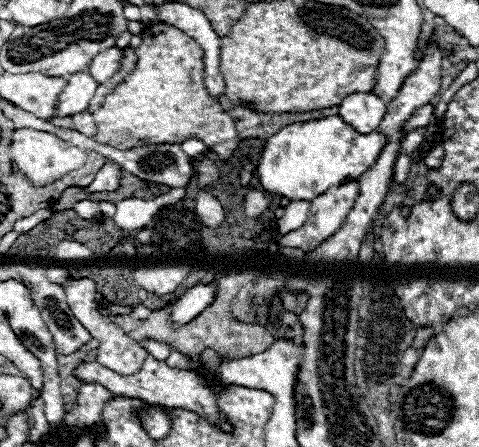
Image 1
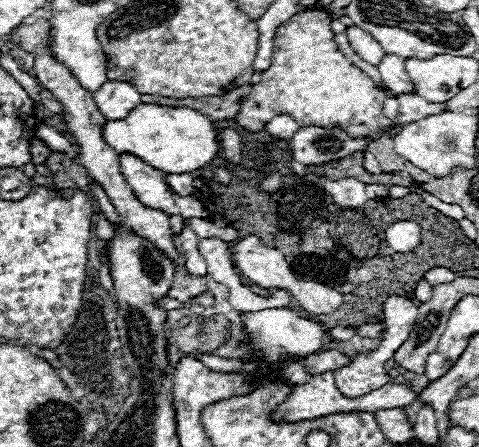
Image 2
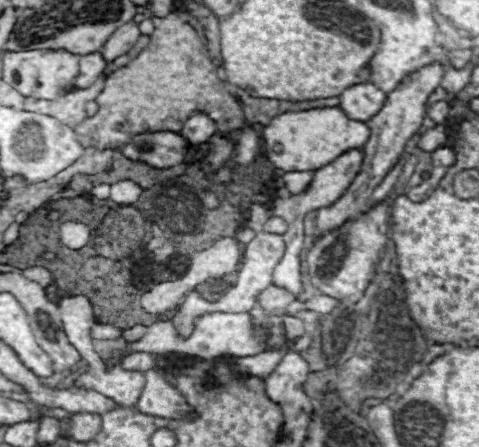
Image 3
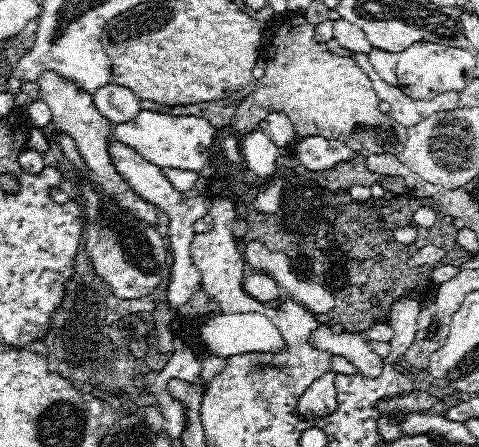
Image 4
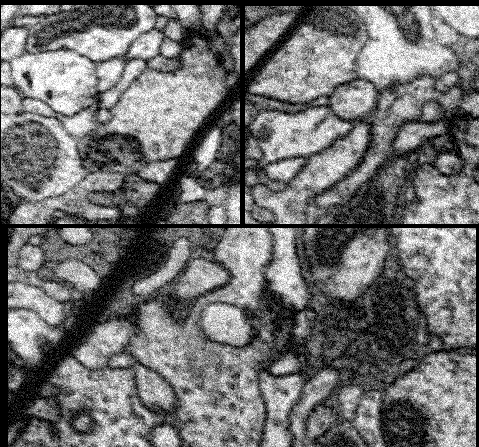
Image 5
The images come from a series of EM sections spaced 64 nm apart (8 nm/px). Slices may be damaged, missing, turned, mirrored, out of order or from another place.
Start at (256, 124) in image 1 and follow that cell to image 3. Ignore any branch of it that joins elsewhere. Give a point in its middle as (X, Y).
(257, 111)

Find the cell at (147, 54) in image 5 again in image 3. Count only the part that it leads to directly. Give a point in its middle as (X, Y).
(123, 40)

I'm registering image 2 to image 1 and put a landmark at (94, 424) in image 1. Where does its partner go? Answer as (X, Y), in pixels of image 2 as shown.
(384, 442)

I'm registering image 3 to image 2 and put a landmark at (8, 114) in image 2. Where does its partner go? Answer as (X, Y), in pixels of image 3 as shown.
(470, 114)

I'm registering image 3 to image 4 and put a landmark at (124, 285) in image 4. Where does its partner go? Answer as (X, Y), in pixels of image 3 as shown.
(354, 285)

